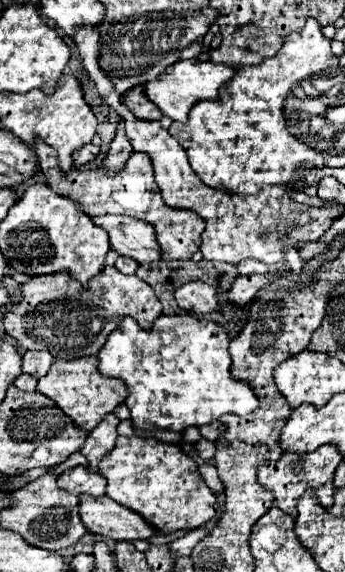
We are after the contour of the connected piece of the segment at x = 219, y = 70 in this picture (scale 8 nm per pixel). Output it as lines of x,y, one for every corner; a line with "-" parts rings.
178,61
170,67
166,67
154,81
148,81
144,85
146,95
150,97
152,103
160,107
164,115
170,119
188,119
190,109
200,103
200,101
216,101
220,97
220,89
230,83
230,79
236,75
236,67
224,65
224,63
214,63
214,61

